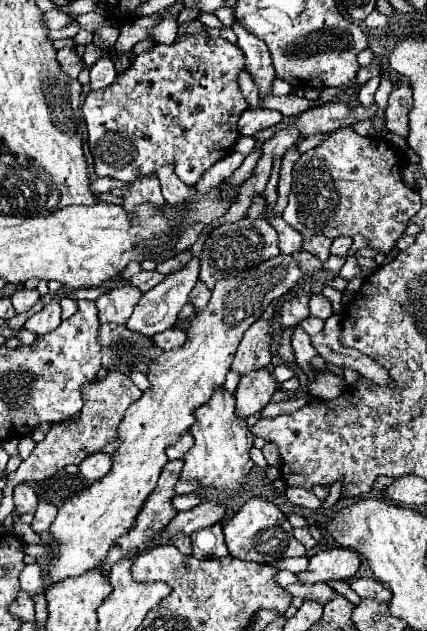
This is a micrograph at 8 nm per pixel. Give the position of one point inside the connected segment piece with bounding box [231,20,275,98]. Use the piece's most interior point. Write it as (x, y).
(257, 60)

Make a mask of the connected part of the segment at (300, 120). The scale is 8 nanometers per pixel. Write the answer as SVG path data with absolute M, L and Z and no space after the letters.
M331 102L331 104L323 104L319 108L305 110L297 116L287 116L279 124L259 130L253 138L259 142L267 142L279 130L287 130L287 128L299 130L299 138L309 138L315 134L327 134L339 126L347 126L347 124L355 124L365 118L373 118L375 112L377 112L377 106L371 106L371 108L359 106L359 108L351 110L343 102Z

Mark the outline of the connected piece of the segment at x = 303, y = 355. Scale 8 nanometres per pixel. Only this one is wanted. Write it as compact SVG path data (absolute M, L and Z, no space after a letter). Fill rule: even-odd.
M297 326L297 330L295 330L295 334L293 334L293 352L295 352L295 358L297 358L297 364L309 374L309 372L313 372L315 368L311 366L311 360L317 356L317 350L313 348L313 344L311 344L311 338L303 332L303 328L301 326Z

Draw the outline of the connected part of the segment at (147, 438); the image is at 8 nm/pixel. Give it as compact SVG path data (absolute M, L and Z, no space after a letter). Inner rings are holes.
M279 254L271 258L271 262L261 262L239 278L227 278L215 284L205 312L191 320L187 342L181 348L163 352L161 358L155 360L151 374L147 374L151 390L143 392L143 396L129 406L119 424L119 438L123 442L115 450L111 474L91 484L81 496L69 498L59 508L57 518L51 524L51 532L59 544L59 558L55 556L49 564L49 576L53 582L93 570L105 558L111 542L131 528L139 506L143 506L167 464L167 446L177 442L181 434L193 426L195 410L213 396L215 388L223 386L239 338L257 320L247 318L247 314L263 312L273 300L287 294L301 276L303 272L291 256Z

